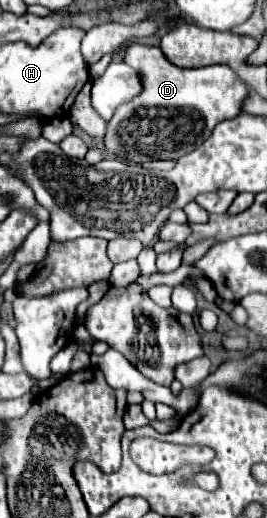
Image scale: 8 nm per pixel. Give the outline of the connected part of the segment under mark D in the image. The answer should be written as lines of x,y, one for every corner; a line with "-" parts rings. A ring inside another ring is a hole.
128,45
124,63
128,63
144,83
140,97
120,105
106,125
104,149
110,155
128,159
136,165
148,159
178,159
192,153
212,135
220,121
240,115
242,101
248,95
246,85
226,65
202,69
174,67
158,47

